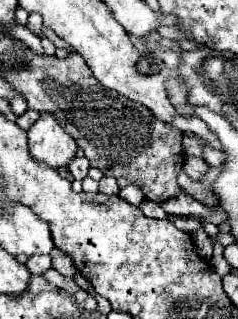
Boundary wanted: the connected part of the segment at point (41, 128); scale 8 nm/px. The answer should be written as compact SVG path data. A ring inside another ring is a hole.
M41 115L29 129L29 149L35 159L59 169L69 165L77 145L53 115Z

